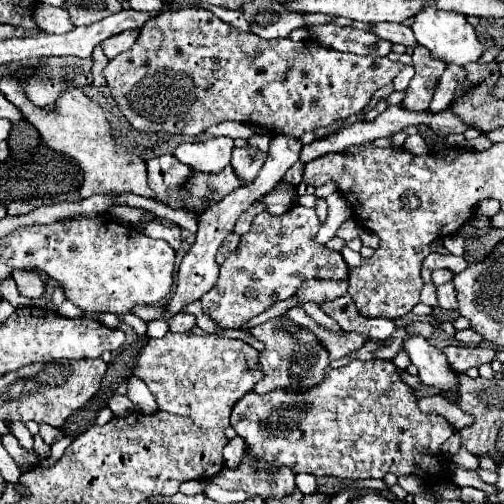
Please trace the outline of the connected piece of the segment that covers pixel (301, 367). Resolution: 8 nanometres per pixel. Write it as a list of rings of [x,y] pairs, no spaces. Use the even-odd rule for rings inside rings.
[[[271,319],[263,323],[263,329],[267,331],[267,339],[259,339],[265,343],[265,351],[259,353],[259,363],[263,367],[263,381],[257,383],[253,389],[255,393],[269,393],[273,389],[289,389],[289,391],[303,391],[309,389],[325,379],[323,371],[329,365],[329,359],[325,359],[325,351],[309,339],[309,335],[293,335],[293,331],[285,331],[285,327],[277,327],[277,319]]]

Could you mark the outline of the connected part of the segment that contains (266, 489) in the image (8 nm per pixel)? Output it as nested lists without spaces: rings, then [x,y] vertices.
[[[249,455],[243,457],[239,469],[221,469],[213,481],[223,489],[243,489],[247,497],[259,495],[263,501],[281,499],[295,491],[295,473],[289,467],[281,467],[281,471],[265,475],[261,467],[253,467],[249,463]]]

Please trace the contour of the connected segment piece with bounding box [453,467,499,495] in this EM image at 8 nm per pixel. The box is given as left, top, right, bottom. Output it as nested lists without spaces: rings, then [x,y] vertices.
[[[455,467],[453,469],[453,483],[459,485],[459,487],[475,487],[475,489],[481,489],[483,493],[499,493],[497,487],[481,481],[481,477],[475,473],[475,471],[467,471],[463,467]]]

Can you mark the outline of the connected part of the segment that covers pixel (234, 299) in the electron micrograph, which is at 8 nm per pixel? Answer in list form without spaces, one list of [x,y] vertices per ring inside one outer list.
[[[301,205],[291,207],[283,215],[263,211],[253,219],[251,231],[241,237],[237,251],[233,251],[221,265],[219,281],[201,297],[203,313],[227,329],[239,329],[255,315],[269,309],[273,303],[289,299],[309,277],[345,279],[349,267],[341,253],[331,251],[313,241],[319,229],[315,209]]]

